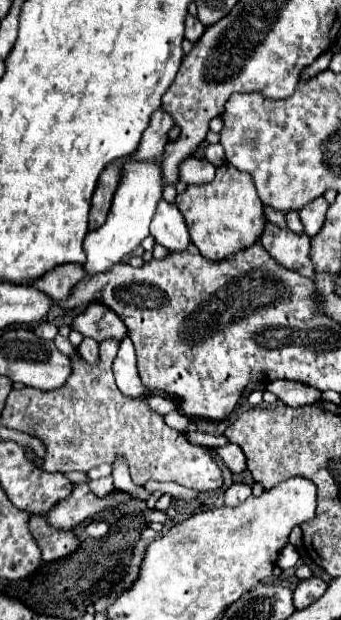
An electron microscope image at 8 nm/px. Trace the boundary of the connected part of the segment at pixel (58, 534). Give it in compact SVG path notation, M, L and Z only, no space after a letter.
M33 514L29 518L29 532L35 538L37 546L41 548L43 562L59 560L59 558L71 554L73 550L77 550L77 546L79 546L79 540L73 532L51 528L47 524L45 516L41 516L41 514Z

